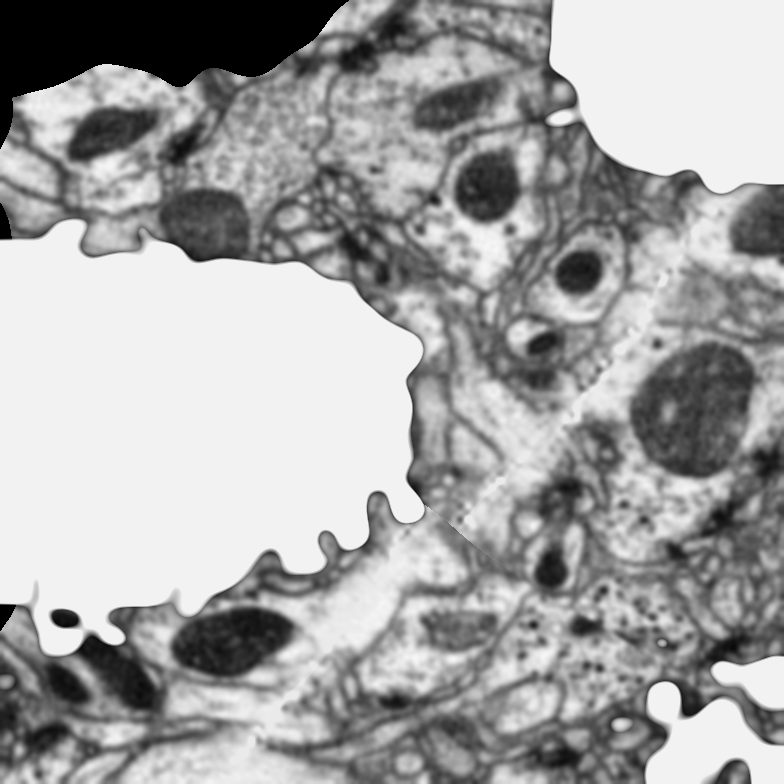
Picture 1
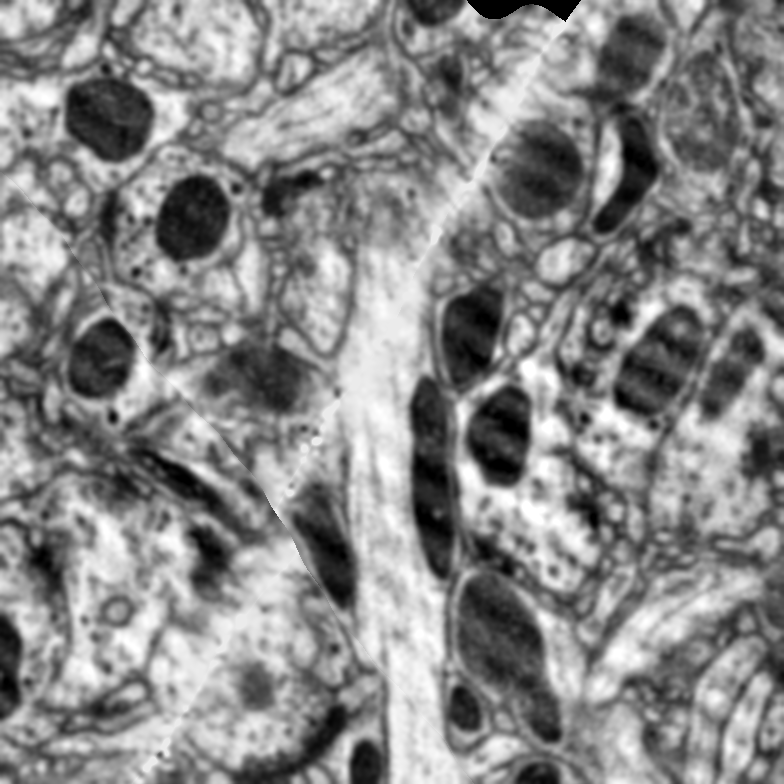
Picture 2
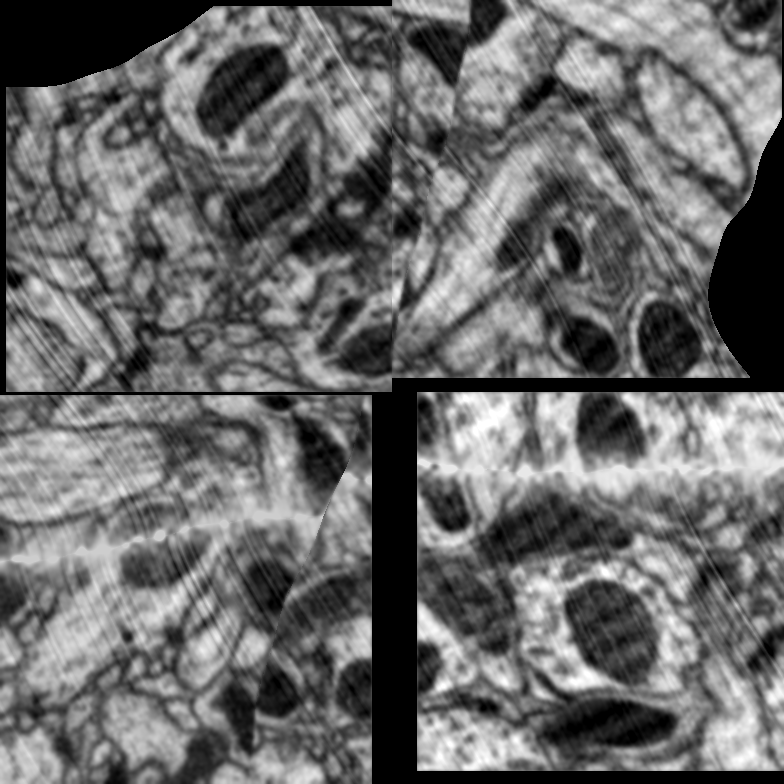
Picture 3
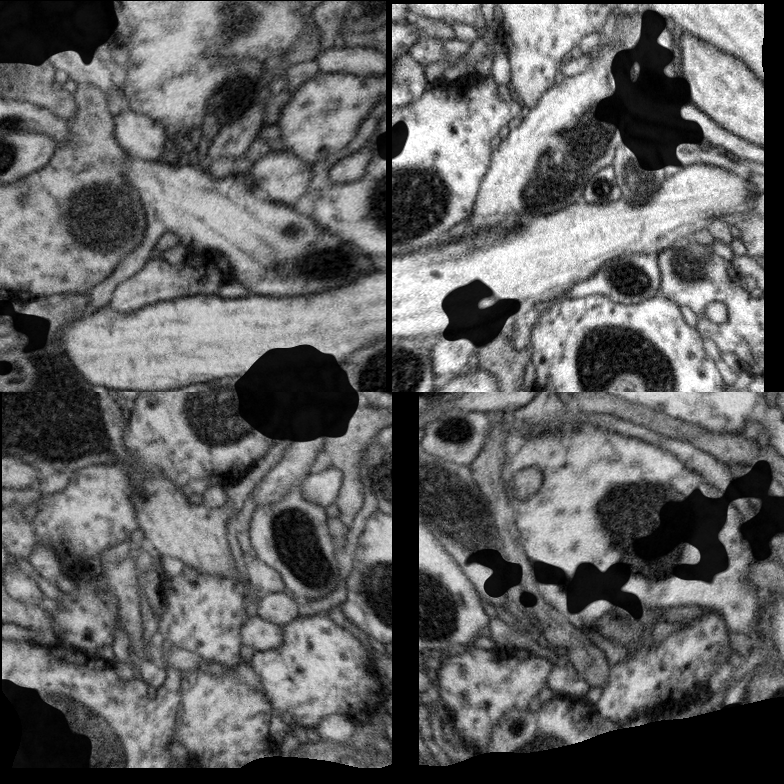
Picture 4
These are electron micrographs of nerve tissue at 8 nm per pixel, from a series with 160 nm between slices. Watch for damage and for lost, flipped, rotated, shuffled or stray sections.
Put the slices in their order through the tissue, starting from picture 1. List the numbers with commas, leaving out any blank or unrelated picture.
1, 2, 4, 3

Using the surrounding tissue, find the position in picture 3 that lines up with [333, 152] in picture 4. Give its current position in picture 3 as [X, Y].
[283, 320]

